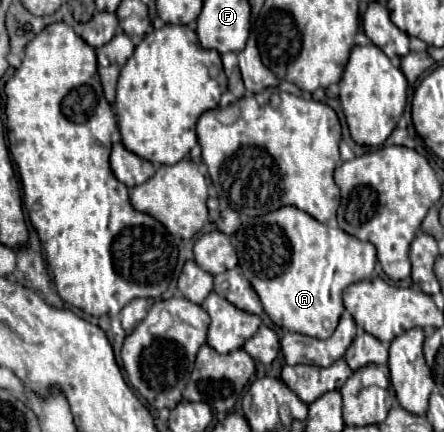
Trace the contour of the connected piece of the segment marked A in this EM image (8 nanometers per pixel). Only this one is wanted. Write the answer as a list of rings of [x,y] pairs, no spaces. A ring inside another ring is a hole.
[[[281,207],[271,215],[261,215],[255,219],[247,217],[241,229],[233,235],[233,243],[239,257],[239,267],[257,291],[269,319],[279,327],[315,339],[331,337],[345,309],[341,301],[343,291],[351,283],[367,279],[373,273],[377,261],[377,253],[371,243],[359,241],[357,237],[347,235],[343,229],[331,229],[325,223],[311,219],[311,215],[297,207]]]

